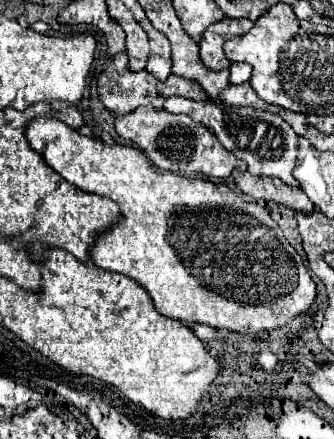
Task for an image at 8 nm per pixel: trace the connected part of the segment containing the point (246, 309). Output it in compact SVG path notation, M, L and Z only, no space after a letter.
M54 117L32 119L24 135L30 147L44 157L48 167L60 173L68 183L118 203L120 221L108 227L100 239L94 239L88 251L90 261L100 269L122 273L142 285L152 297L156 311L164 317L184 323L204 323L236 333L260 333L290 323L314 303L316 283L304 267L302 257L286 241L282 229L262 205L244 201L224 183L158 173L148 165L140 149L120 143L108 145L100 139L84 137Z

